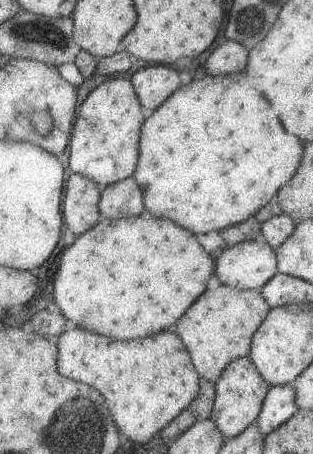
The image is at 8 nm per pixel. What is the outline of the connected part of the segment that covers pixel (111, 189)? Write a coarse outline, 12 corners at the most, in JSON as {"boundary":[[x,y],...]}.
{"boundary":[[132,176],[101,190],[103,219],[146,215]]}

